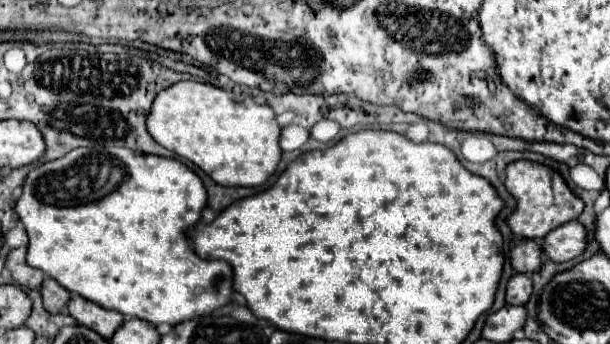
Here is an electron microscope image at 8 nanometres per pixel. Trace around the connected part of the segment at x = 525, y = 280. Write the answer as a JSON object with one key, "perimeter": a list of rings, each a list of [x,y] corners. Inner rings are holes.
{"perimeter":[[[514,274],[508,280],[508,288],[506,288],[506,302],[508,304],[516,304],[516,306],[524,306],[530,296],[532,296],[532,278],[528,274]]]}

